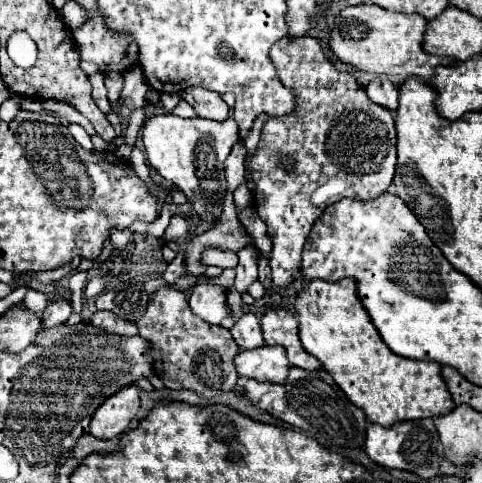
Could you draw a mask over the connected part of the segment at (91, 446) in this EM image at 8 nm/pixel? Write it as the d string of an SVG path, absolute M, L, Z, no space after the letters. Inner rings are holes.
M85 434L81 436L81 440L75 444L73 448L73 456L81 462L87 454L91 452L113 452L117 450L117 440L101 440L101 438L95 438L91 434Z

